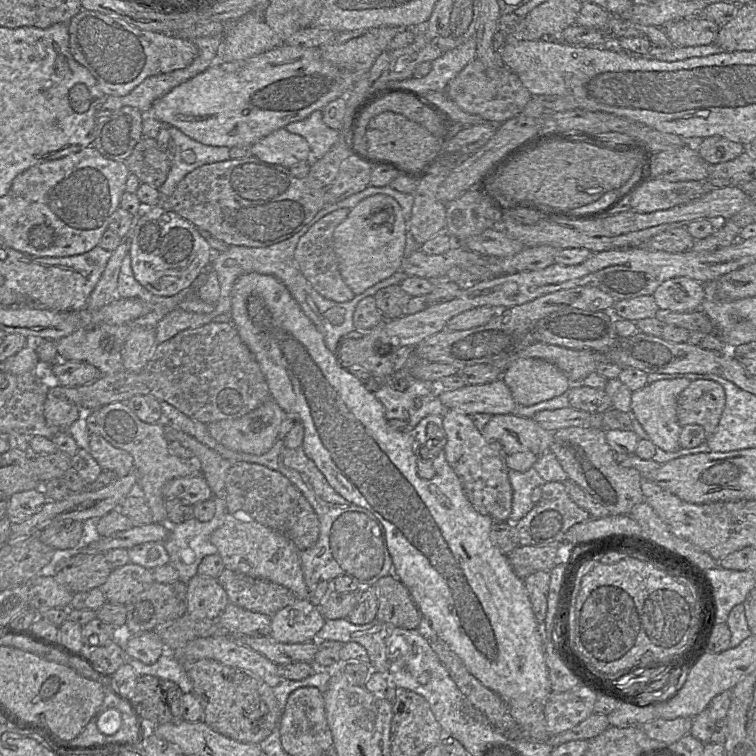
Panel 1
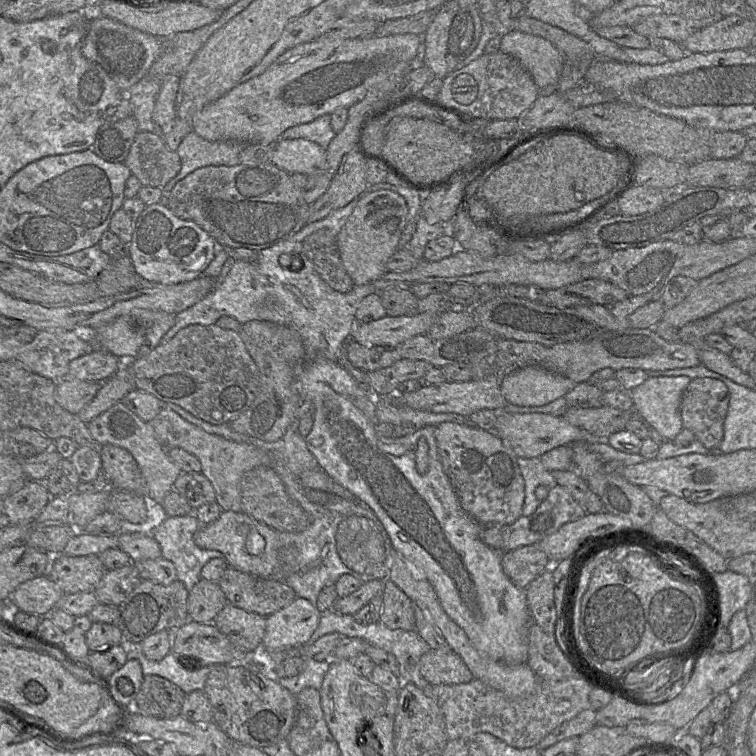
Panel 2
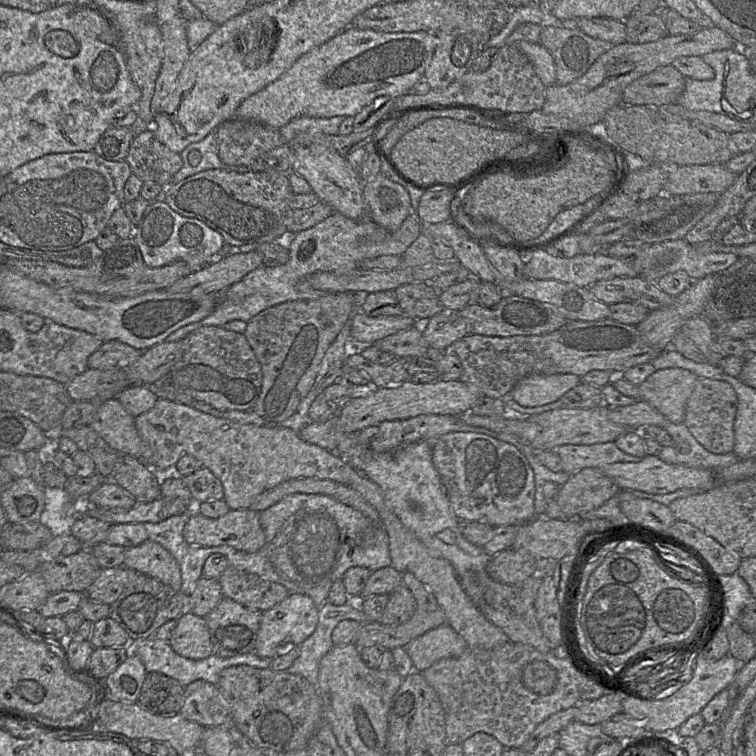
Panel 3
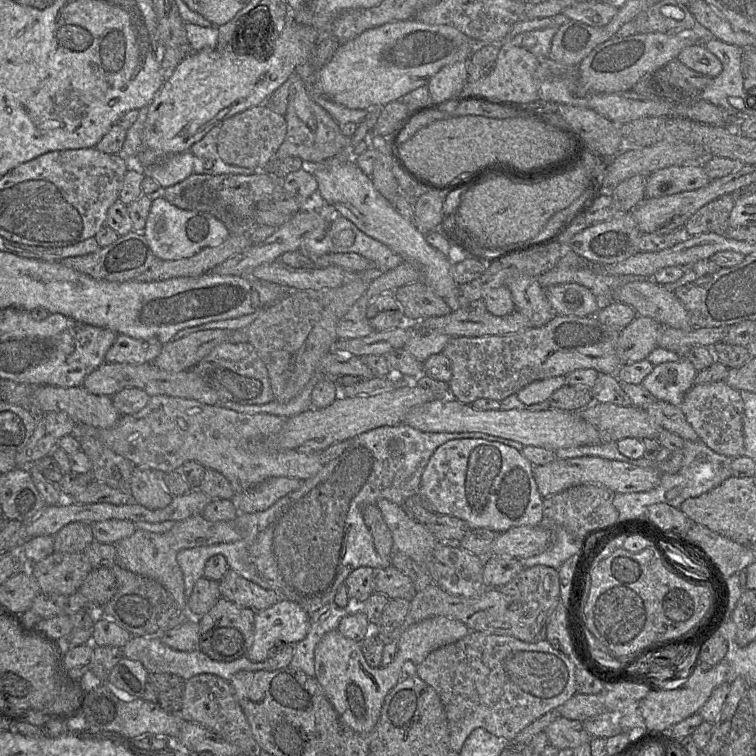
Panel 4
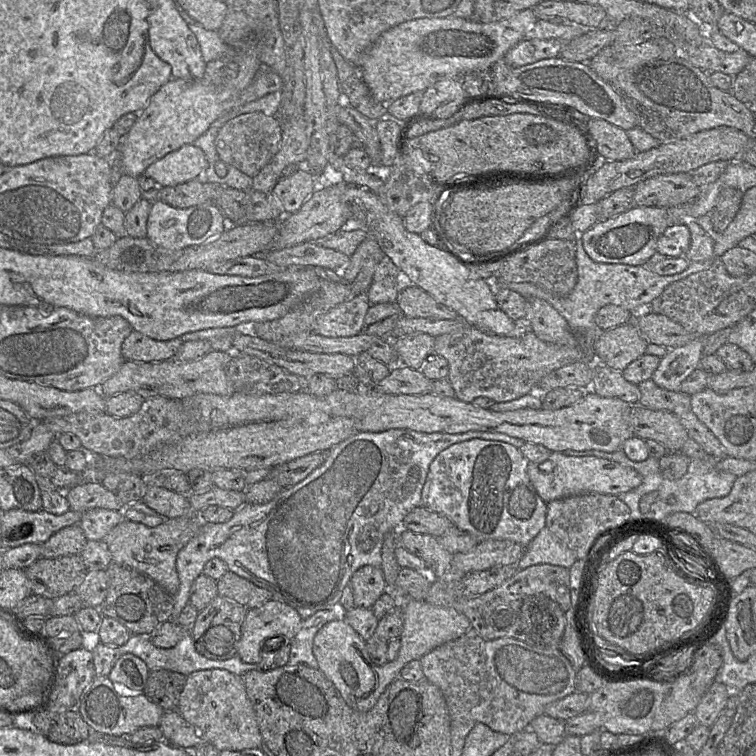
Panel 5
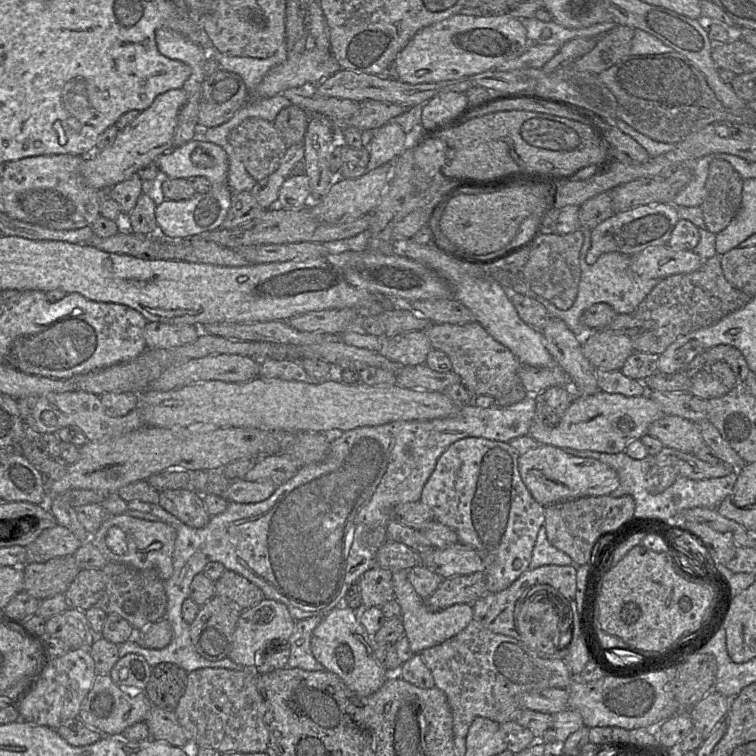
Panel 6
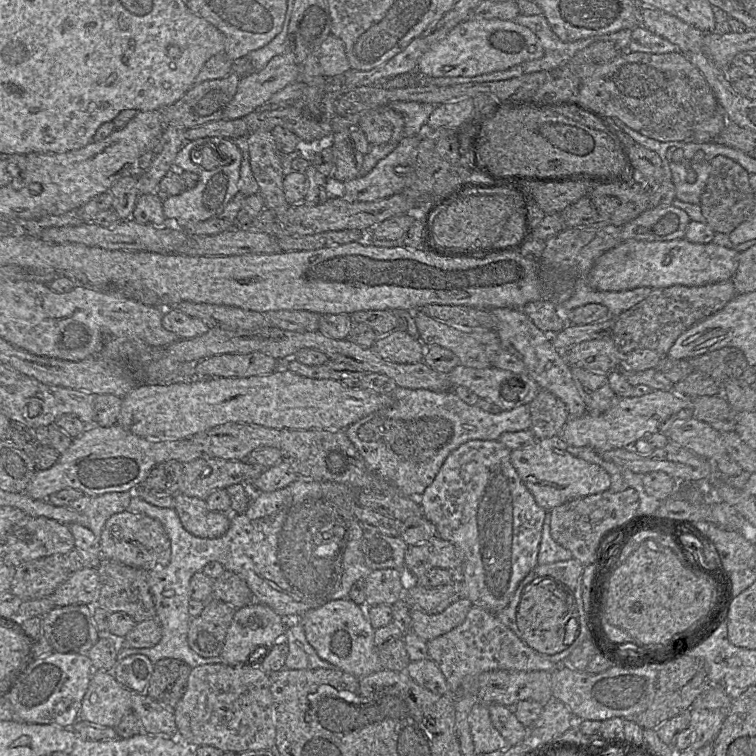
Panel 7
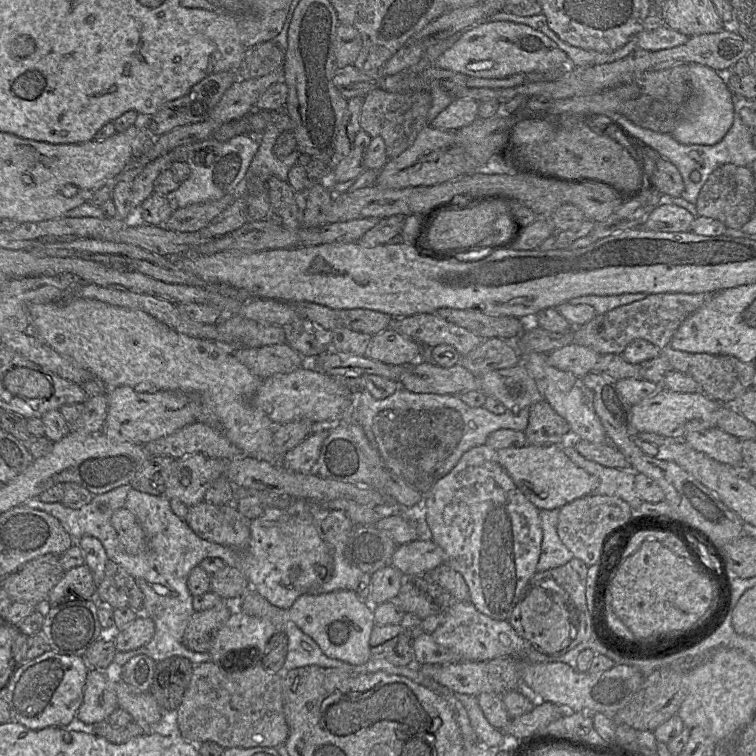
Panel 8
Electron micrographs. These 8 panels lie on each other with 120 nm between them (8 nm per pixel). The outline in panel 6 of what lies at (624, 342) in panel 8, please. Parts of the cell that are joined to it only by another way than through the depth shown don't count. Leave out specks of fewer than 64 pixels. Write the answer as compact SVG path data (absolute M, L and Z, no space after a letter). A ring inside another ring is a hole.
M716 254L705 260L696 271L662 279L638 305L632 315L641 320L652 321L654 328L631 337L633 349L660 355L677 338L716 323L743 307L751 298L727 281L721 267L721 256Z

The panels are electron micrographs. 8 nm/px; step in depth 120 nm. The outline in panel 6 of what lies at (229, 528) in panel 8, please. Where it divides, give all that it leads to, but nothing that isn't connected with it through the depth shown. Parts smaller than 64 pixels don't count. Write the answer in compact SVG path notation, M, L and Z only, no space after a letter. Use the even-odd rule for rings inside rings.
M192 489L161 491L158 505L191 528L203 528L211 518L204 507L203 495Z

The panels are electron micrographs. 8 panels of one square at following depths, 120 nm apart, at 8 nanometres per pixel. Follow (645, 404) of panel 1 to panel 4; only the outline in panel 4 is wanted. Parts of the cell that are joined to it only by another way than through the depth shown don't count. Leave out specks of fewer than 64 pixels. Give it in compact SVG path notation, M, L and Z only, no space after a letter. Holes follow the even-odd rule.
M685 357L676 362L654 366L641 383L657 400L681 406L685 395L695 384L697 370Z

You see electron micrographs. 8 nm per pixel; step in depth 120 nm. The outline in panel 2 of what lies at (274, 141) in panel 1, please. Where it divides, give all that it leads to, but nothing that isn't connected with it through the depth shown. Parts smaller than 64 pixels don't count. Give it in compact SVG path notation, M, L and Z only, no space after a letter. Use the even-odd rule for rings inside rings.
M281 139L273 145L270 162L287 173L310 175L325 169L326 149L307 139Z

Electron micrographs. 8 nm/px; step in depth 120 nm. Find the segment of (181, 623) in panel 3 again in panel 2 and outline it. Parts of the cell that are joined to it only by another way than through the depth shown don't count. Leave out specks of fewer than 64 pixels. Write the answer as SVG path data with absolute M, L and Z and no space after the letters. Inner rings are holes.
M188 620L171 632L171 651L188 669L236 663L246 652L238 651L213 623Z

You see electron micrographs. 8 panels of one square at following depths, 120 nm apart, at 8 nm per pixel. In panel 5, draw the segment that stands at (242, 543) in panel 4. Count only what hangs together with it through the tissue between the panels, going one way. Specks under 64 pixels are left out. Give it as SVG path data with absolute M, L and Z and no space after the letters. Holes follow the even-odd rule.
M393 428L382 432L358 432L331 447L320 467L301 482L283 488L271 501L264 504L244 504L236 509L232 518L225 523L204 523L199 532L177 554L176 569L180 584L173 596L171 620L176 622L185 605L189 603L191 586L203 572L206 562L219 558L226 563L229 571L267 589L272 600L289 605L298 612L303 620L299 631L290 641L288 664L305 664L318 669L313 654L314 637L326 623L344 619L346 611L339 601L352 575L365 565L381 567L384 537L388 532L399 531L404 517L421 505L422 488L434 458L452 444L474 438L502 441L517 448L525 443L520 438L504 433L485 431L449 434Z

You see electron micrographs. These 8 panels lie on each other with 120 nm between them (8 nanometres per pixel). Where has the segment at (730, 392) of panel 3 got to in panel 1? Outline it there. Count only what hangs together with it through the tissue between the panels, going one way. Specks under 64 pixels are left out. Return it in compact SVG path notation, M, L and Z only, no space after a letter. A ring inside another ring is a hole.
M694 380L679 394L676 401L676 415L681 427L700 425L706 433L706 439L711 436L720 421L725 407L725 391L723 387L711 380Z

